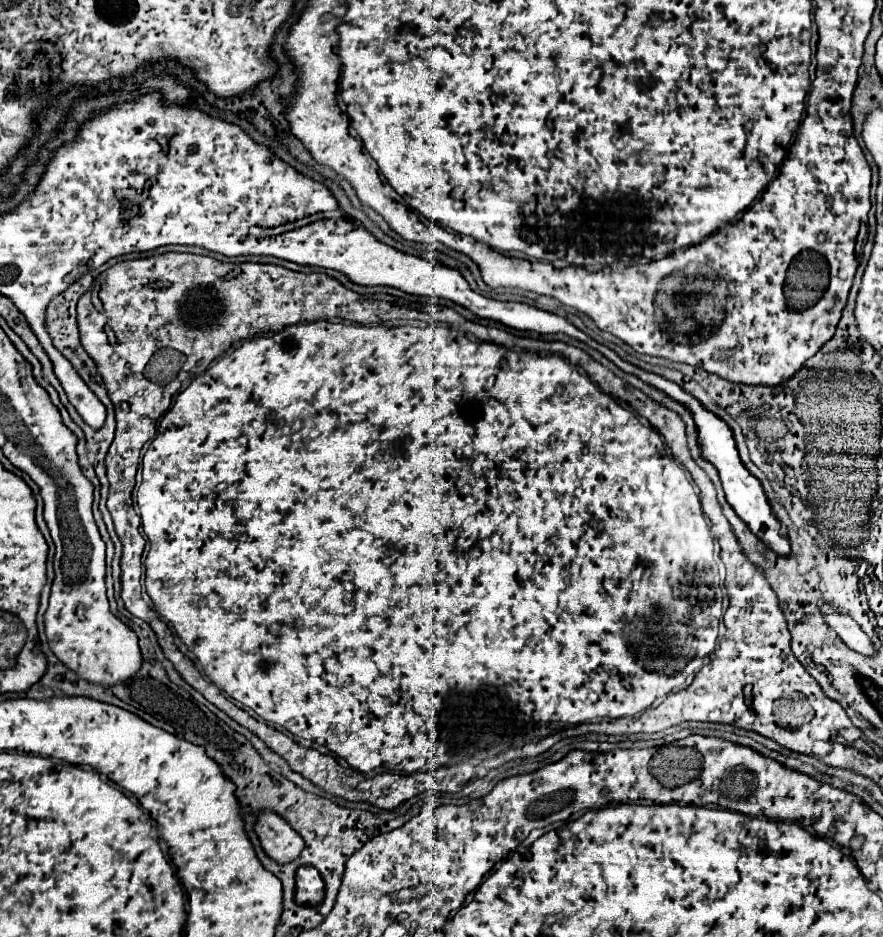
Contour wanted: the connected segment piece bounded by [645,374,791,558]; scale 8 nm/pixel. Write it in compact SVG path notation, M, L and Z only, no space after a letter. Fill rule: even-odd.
M655 374L655 378L645 378L647 384L655 386L657 390L665 392L667 396L675 398L677 402L685 404L691 412L693 412L693 418L695 418L695 424L697 424L697 430L699 430L699 442L701 442L701 448L703 448L703 458L713 462L713 466L719 470L719 476L721 476L721 482L723 482L723 490L725 490L725 496L727 496L727 502L731 504L731 508L737 512L737 516L749 526L749 530L761 540L765 542L767 548L771 548L773 552L777 552L779 556L789 556L791 552L791 544L789 544L789 538L781 534L781 520L775 516L769 500L767 500L767 494L763 490L763 484L743 466L741 458L739 458L739 452L737 452L737 446L735 446L735 438L733 438L733 432L731 428L727 426L727 422L723 422L717 414L709 412L695 396L691 396L689 392L685 392L679 384Z

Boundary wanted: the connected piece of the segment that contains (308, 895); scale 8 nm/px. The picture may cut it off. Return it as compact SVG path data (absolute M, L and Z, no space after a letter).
M303 866L297 870L297 886L295 886L295 902L303 906L317 906L325 898L325 882L321 874L311 868Z

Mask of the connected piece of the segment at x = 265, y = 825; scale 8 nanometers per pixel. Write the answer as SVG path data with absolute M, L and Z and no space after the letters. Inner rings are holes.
M263 812L259 816L255 832L267 856L279 864L293 862L297 854L301 854L305 848L301 836L289 824L285 824L279 814L273 812Z

